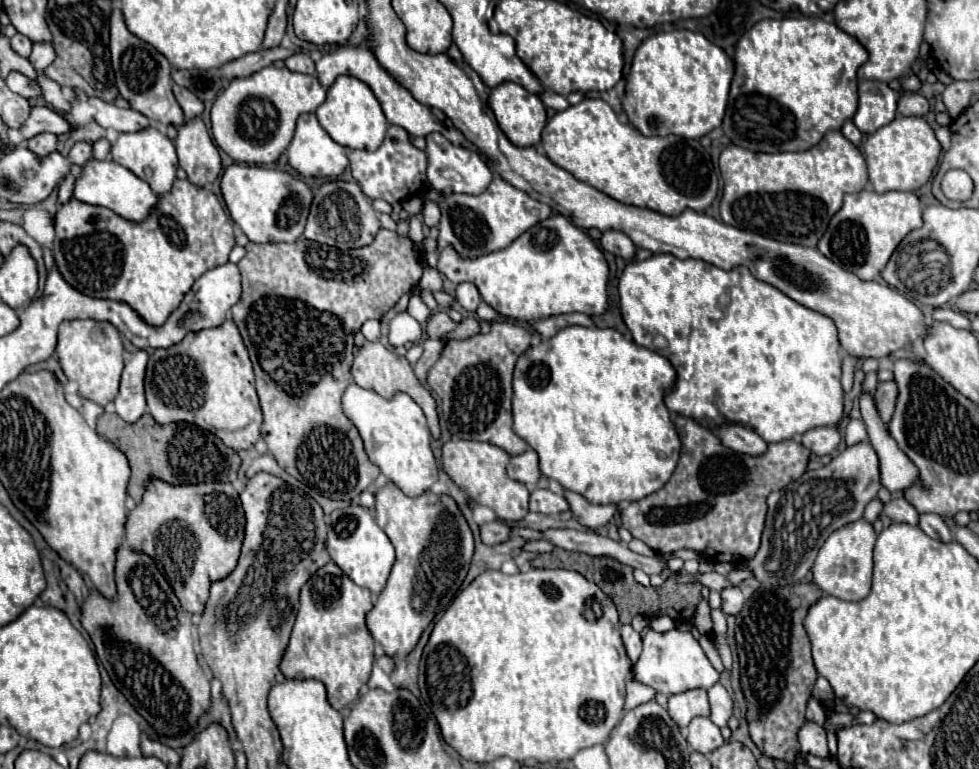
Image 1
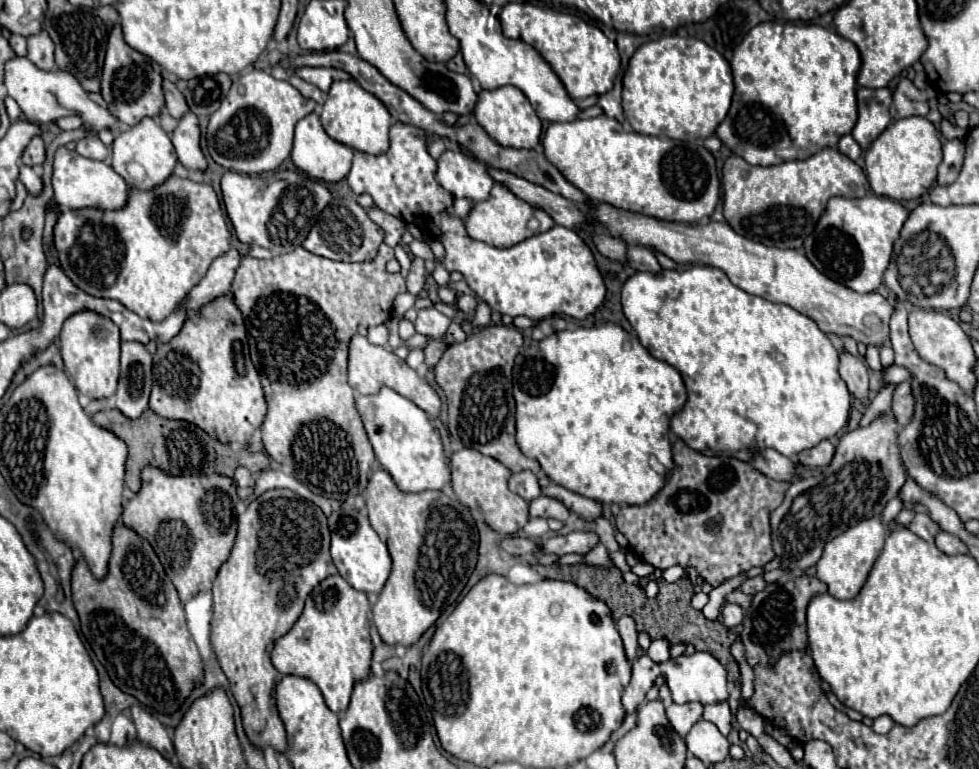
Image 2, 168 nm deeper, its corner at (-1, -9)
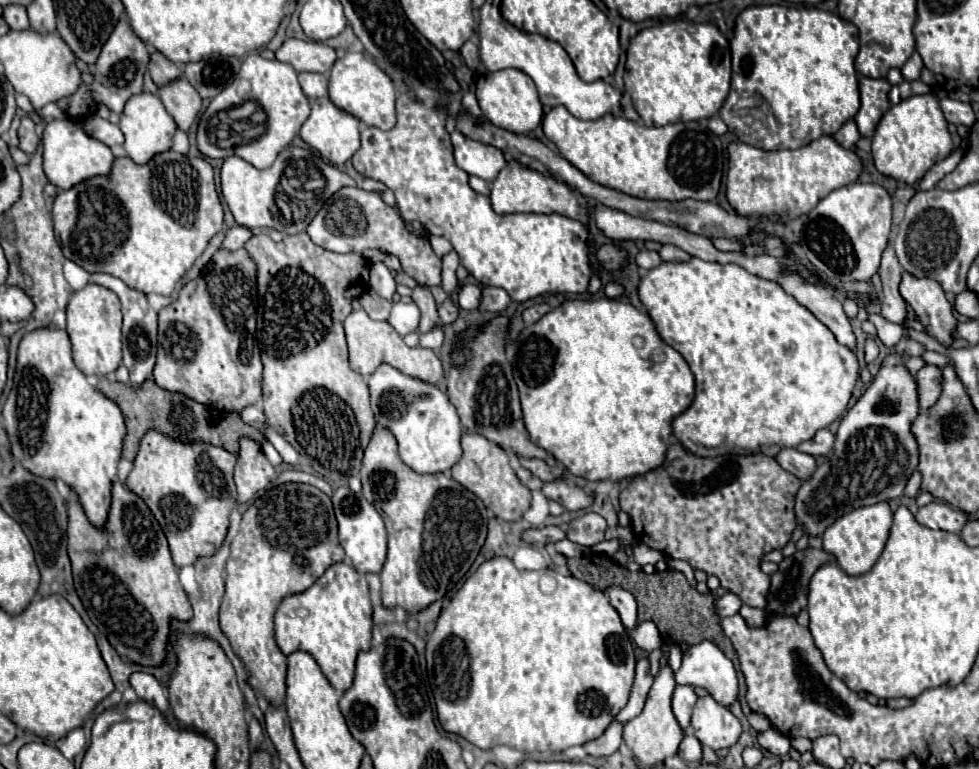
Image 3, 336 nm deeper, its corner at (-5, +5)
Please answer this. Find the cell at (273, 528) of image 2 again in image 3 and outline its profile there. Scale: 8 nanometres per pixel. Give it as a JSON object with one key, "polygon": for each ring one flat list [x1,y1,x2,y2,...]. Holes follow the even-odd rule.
{"polygon":[[294,482,280,484,256,498,254,504,244,512,226,566,228,578,226,594,220,606,220,626,222,632,228,636,234,652,244,660,252,688,256,692,264,692,270,704,280,704,286,696,286,656,280,652,274,640,274,612,282,598,304,592,326,572,328,566,342,560,344,550,338,542,338,524,332,510,332,502,322,490,314,486]]}

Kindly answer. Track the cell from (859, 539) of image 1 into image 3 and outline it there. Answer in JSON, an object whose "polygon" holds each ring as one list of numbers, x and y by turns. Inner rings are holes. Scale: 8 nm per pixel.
{"polygon":[[888,502,872,504,866,508,856,508,854,512,840,516,834,524,830,524,830,528,826,528,826,532,822,534,824,550,836,556,836,560,844,572,848,572,852,576,864,574,876,564,878,556,882,554,888,534,890,534,890,526,892,526,892,510,890,510]]}

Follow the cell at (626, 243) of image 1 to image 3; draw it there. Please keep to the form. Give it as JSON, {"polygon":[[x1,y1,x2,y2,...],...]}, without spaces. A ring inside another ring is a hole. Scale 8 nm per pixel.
{"polygon":[[672,244,662,246,662,250,660,250,658,254,660,254,660,258,662,258,664,262,686,262,686,260,692,258,690,254,686,254,684,250,680,250,678,246,672,246]]}

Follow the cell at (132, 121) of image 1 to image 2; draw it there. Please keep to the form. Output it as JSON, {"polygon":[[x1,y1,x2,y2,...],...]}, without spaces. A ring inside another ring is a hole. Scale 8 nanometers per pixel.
{"polygon":[[12,58,8,64,6,64,6,78,4,78,4,84,8,88,8,96,12,96,20,110,24,112,24,116,30,120,30,122,36,122,36,124,46,124,46,122,54,122,62,116,80,116,82,122,86,126,90,126,92,130,100,132,104,128,108,130,116,130,116,124,118,120,114,118,114,114,106,108,100,108,96,102,92,102,88,98,88,94,84,92,84,88,80,86,80,82,68,74,68,72,60,72,60,70,50,70,50,72,44,72,40,68,36,68,28,58]]}

